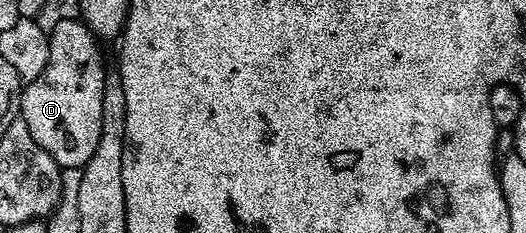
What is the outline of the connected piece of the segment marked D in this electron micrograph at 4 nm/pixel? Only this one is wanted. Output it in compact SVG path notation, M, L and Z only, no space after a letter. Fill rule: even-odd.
M81 18L60 21L60 25L49 32L49 37L48 65L36 81L25 84L20 117L28 125L32 137L36 137L36 145L53 155L59 167L82 168L88 157L96 153L96 141L100 141L108 67L102 64L98 36L86 28Z

